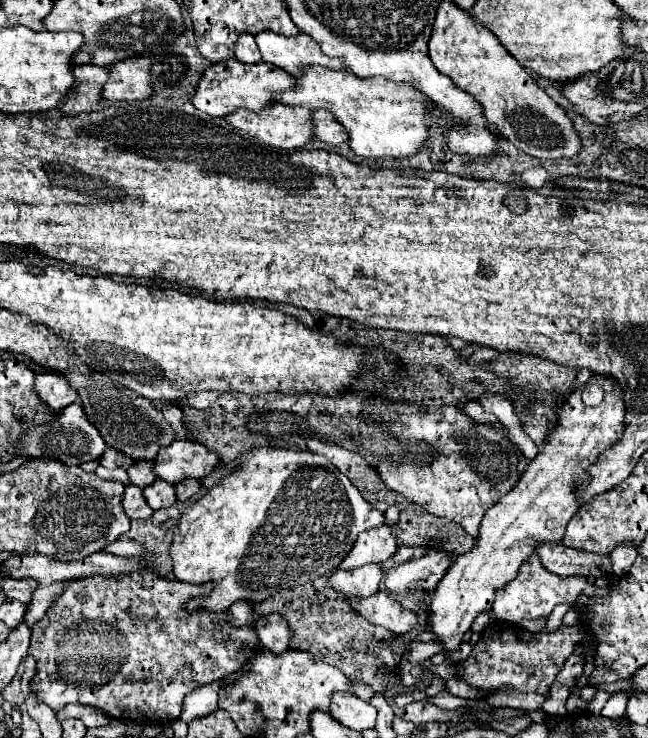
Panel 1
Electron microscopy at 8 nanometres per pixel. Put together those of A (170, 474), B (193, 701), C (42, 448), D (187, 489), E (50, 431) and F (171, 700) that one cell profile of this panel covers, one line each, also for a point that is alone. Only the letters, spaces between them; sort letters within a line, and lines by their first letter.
A
B
C E
D
F

